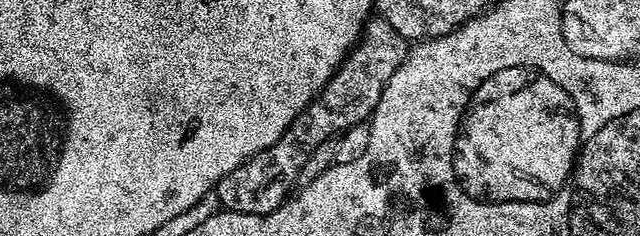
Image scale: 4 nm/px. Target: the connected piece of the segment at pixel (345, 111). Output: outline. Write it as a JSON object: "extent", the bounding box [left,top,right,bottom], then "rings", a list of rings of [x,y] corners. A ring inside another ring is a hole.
{"extent":[216,16,408,217],"rings":[[[371,16],[370,20],[363,25],[362,35],[358,38],[358,42],[354,44],[350,54],[332,75],[330,82],[321,89],[313,101],[304,107],[304,111],[300,111],[300,115],[296,115],[296,119],[292,119],[288,131],[284,131],[284,135],[280,135],[280,139],[276,139],[276,143],[272,143],[272,147],[260,151],[254,157],[249,157],[240,167],[236,167],[236,171],[224,175],[224,179],[218,181],[216,192],[219,206],[231,213],[247,213],[261,217],[265,213],[271,213],[280,208],[297,186],[300,167],[304,165],[305,159],[320,143],[324,143],[325,140],[333,138],[335,135],[340,135],[345,129],[352,128],[353,125],[369,122],[370,118],[374,116],[374,108],[376,103],[380,103],[380,95],[384,95],[384,87],[388,83],[388,79],[392,79],[392,75],[396,75],[396,67],[400,67],[400,63],[404,63],[407,52],[408,42],[405,37],[400,35],[400,31],[396,31],[396,27],[392,27],[392,23],[388,23],[382,17]]]}

